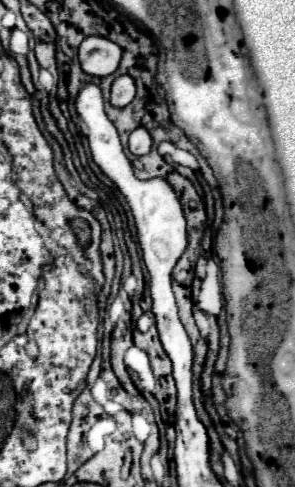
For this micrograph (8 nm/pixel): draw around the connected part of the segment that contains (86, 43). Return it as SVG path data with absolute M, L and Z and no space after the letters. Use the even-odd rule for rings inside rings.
M86 37L78 49L82 71L92 77L112 75L120 65L122 49L104 37Z

